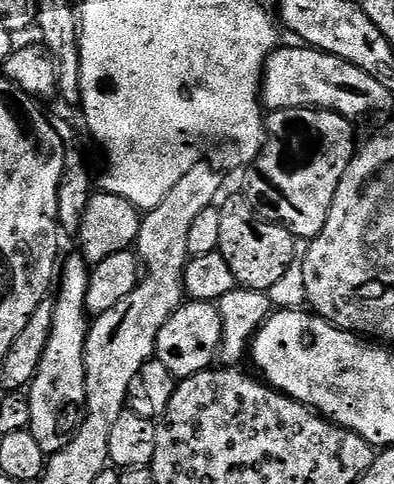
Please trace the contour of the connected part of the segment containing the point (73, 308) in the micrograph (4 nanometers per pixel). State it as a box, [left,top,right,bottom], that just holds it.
[27,254,90,454]

